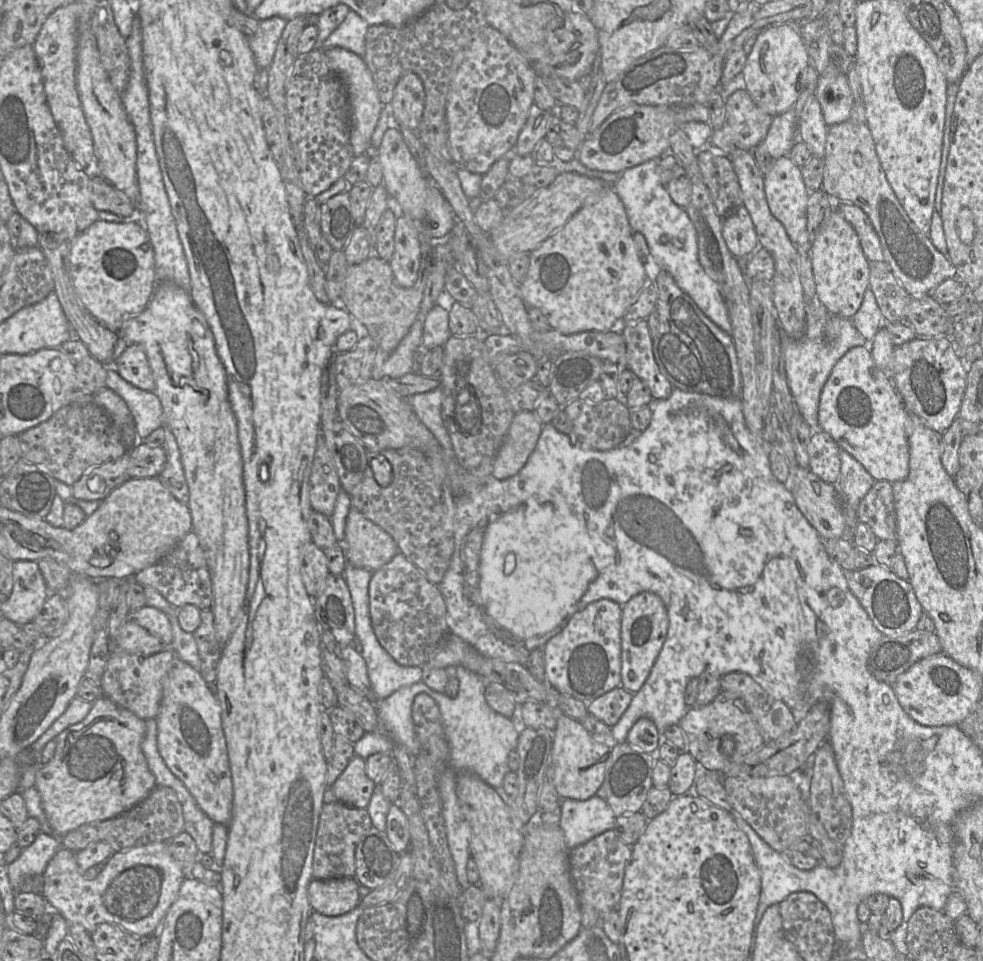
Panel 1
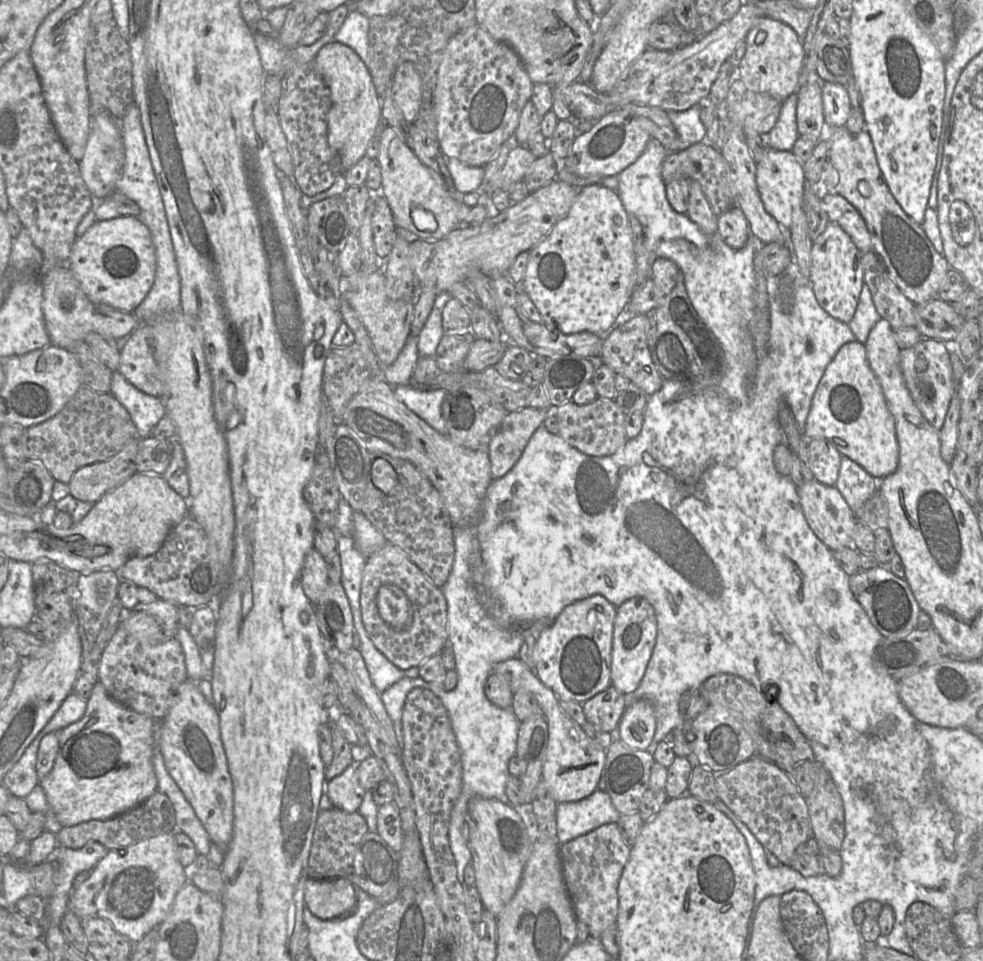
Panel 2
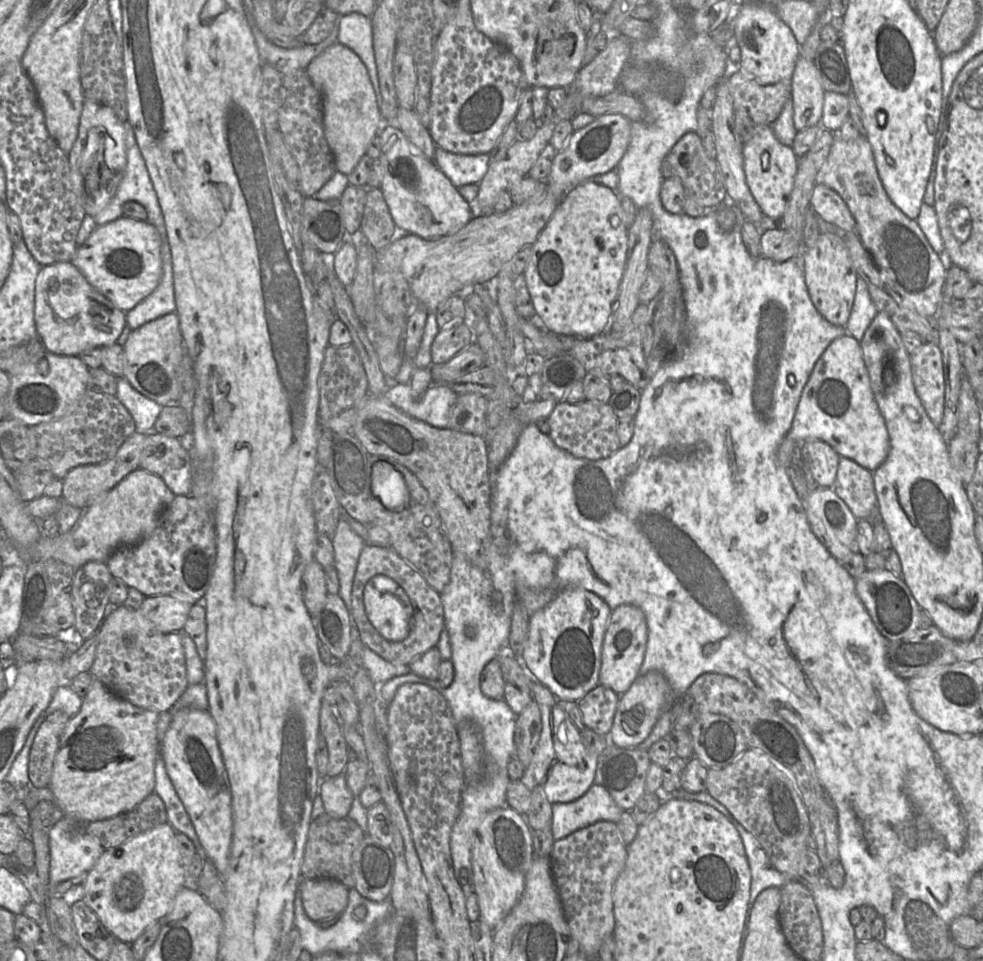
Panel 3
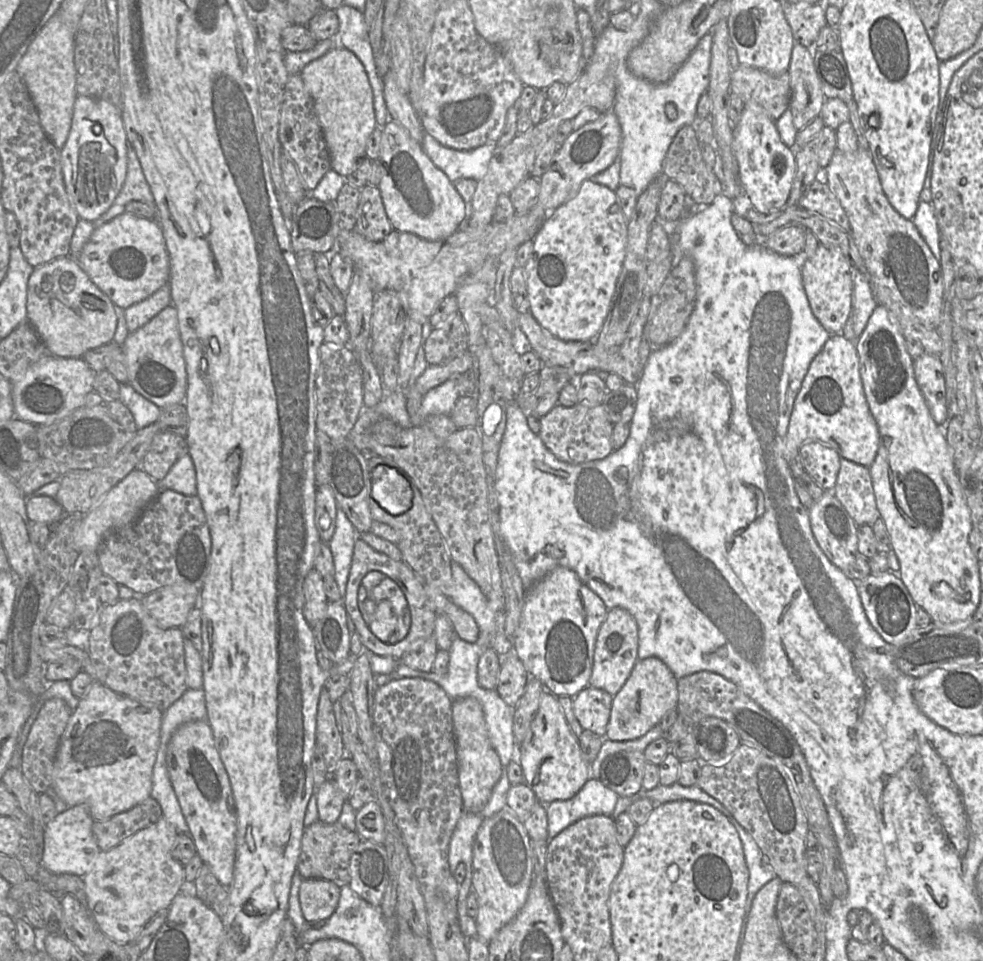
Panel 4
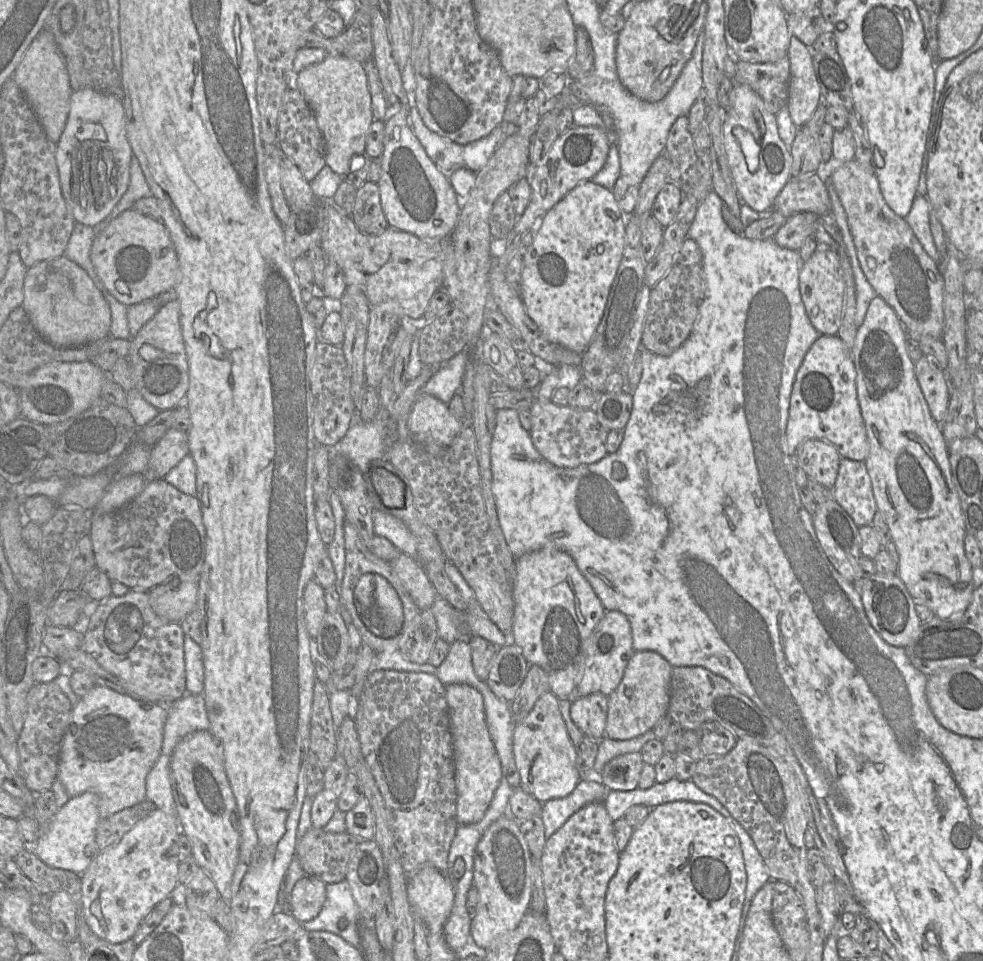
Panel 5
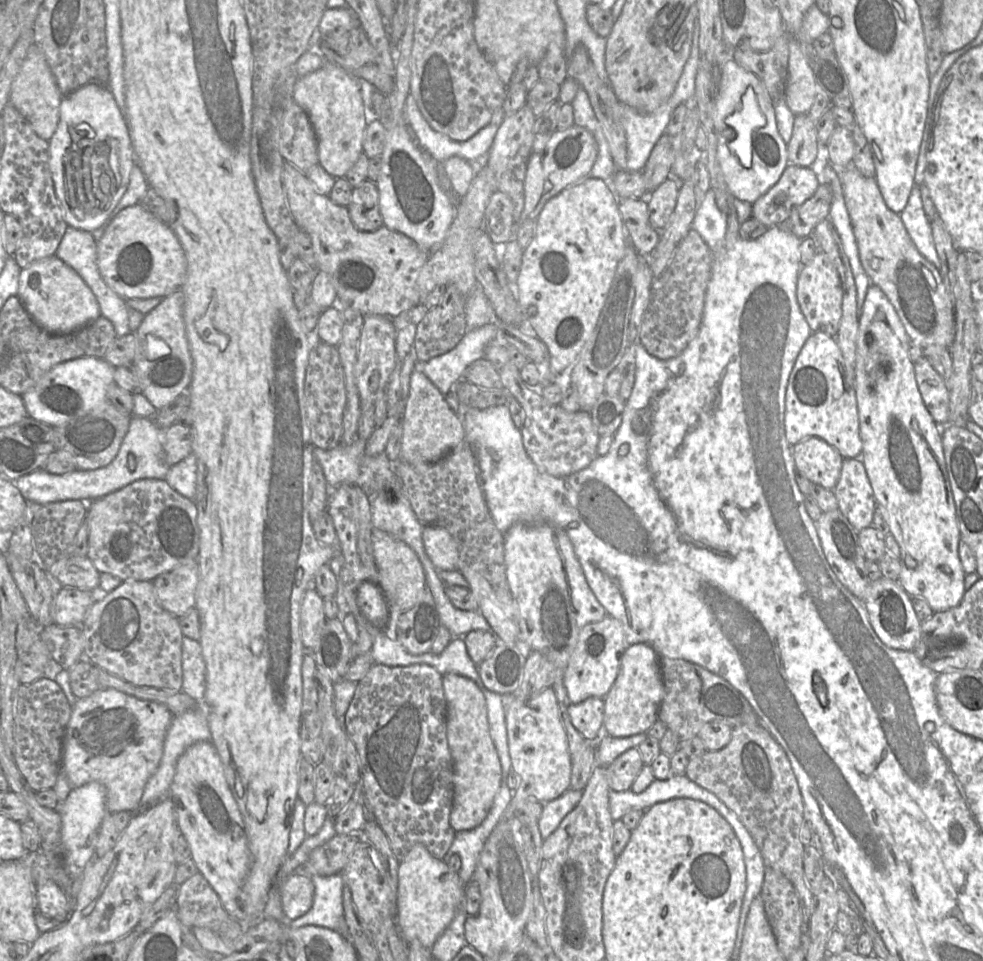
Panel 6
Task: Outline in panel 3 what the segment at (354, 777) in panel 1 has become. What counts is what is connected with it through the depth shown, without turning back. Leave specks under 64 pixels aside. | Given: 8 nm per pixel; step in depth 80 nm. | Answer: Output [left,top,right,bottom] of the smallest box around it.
[320,773,354,818]

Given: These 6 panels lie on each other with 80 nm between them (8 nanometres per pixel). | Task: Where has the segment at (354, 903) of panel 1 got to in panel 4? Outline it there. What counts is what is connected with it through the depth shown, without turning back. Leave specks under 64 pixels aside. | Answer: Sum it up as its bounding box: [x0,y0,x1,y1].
[299,879,341,922]

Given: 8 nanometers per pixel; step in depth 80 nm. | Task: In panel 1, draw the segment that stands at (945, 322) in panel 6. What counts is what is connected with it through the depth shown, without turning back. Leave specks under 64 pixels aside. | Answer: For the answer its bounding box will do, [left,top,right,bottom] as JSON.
[822,120,957,297]

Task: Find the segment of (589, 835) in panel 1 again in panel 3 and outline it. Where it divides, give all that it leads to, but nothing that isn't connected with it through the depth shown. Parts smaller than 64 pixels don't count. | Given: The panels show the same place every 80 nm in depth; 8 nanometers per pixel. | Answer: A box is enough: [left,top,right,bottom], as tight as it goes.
[552,784,621,841]

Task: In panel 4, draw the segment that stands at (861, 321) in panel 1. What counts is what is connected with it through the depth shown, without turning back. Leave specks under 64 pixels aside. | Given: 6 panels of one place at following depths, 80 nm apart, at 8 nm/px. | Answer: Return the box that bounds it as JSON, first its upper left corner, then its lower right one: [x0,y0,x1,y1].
[852,271,878,337]

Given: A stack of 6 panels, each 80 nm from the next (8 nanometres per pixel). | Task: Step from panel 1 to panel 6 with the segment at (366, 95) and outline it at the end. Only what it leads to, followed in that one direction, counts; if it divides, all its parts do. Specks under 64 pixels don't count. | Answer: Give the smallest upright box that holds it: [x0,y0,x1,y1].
[293,61,367,178]

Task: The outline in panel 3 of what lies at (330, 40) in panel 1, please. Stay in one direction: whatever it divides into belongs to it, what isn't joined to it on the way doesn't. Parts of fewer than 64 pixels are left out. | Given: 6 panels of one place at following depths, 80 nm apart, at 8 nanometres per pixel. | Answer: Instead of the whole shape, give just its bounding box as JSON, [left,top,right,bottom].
[337,12,382,108]

